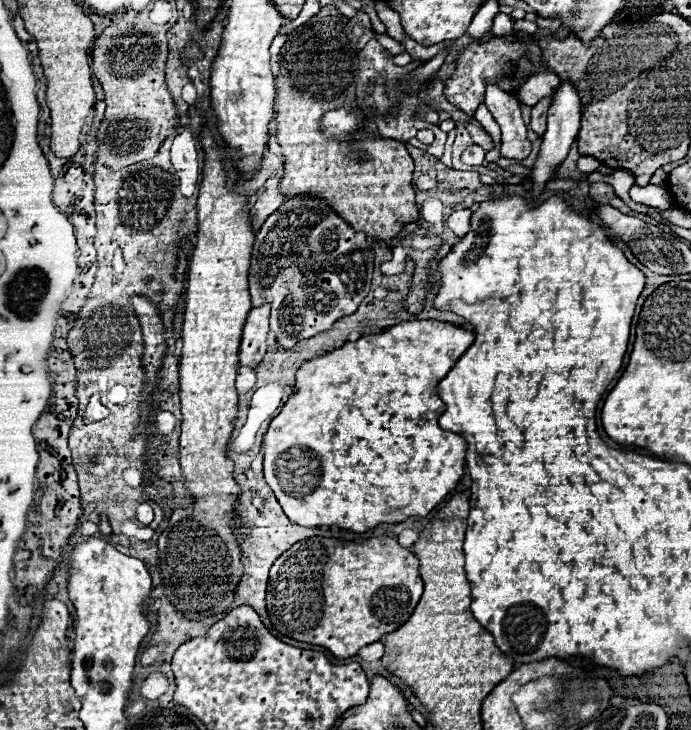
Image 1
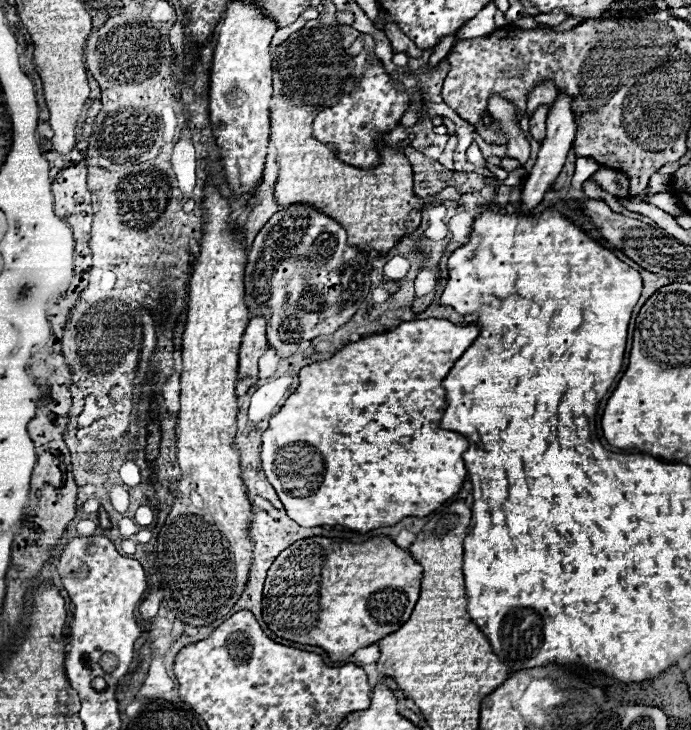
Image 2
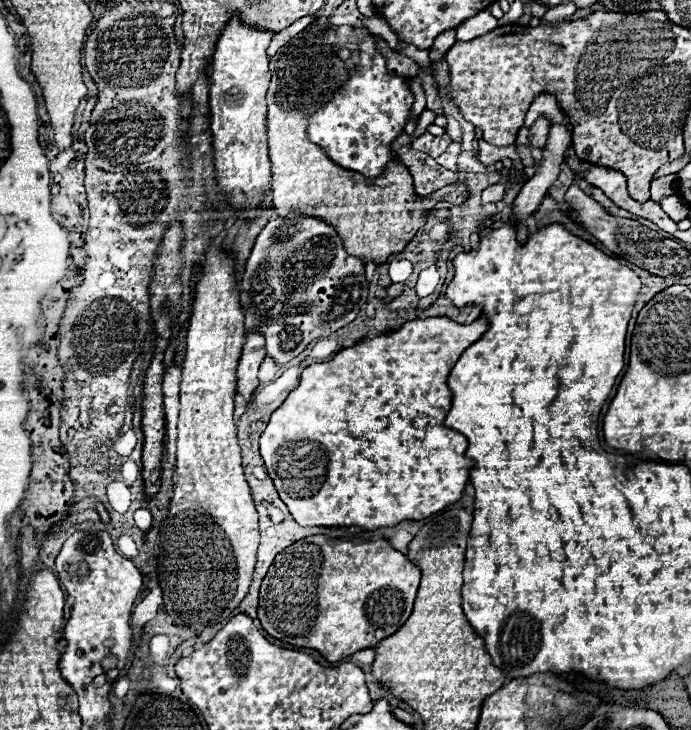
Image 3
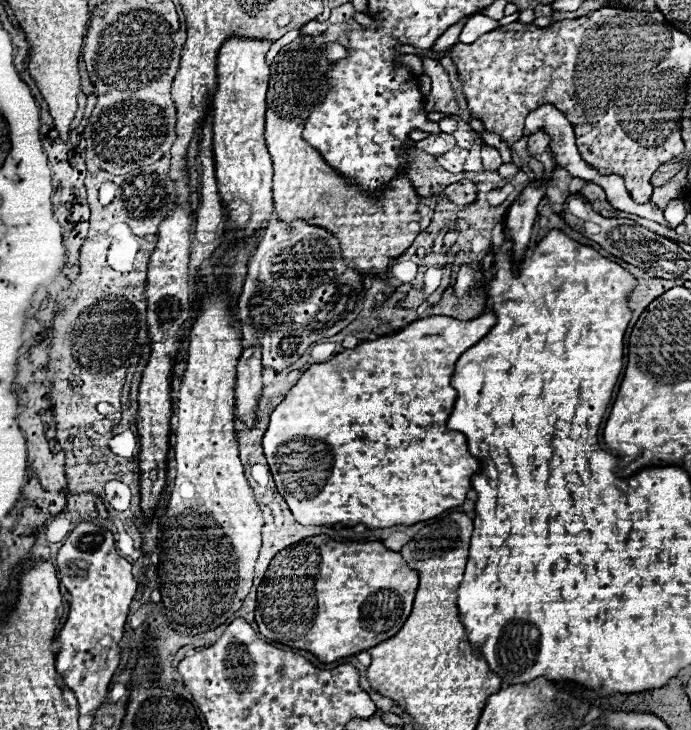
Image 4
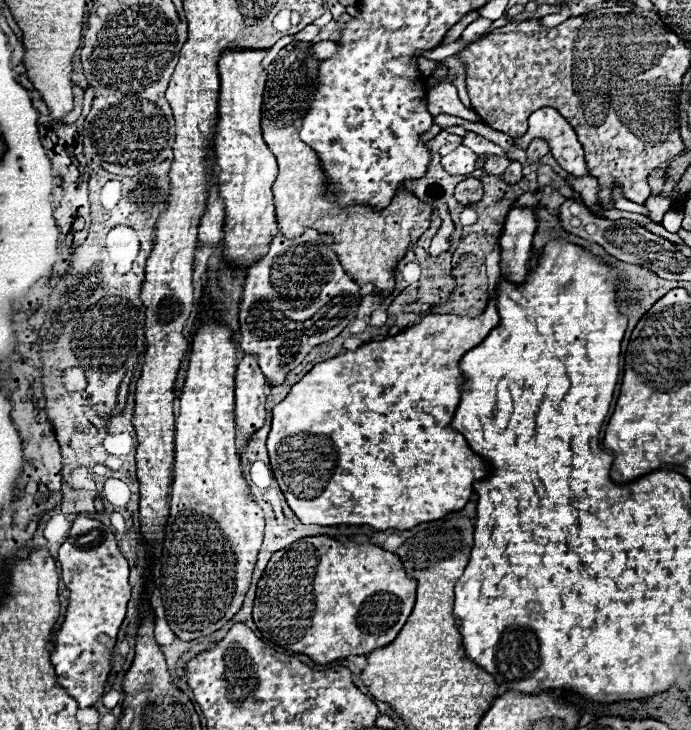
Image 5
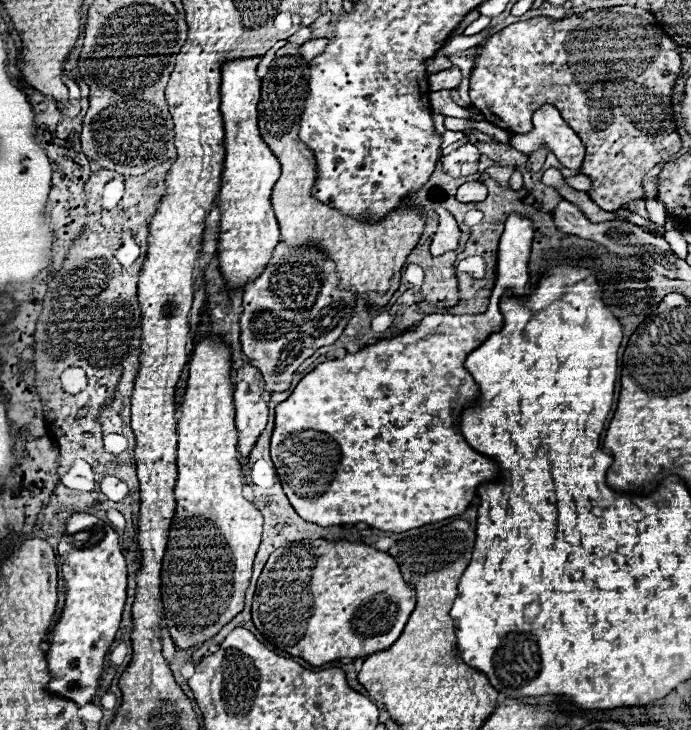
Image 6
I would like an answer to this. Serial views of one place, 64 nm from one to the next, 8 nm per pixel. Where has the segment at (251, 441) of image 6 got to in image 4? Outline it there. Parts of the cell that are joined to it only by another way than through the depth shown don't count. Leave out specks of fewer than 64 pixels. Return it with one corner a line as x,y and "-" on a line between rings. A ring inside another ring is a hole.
258,344
252,348
244,348
236,376
236,416
248,428
254,426
256,406
262,396
260,374
262,374
262,348

